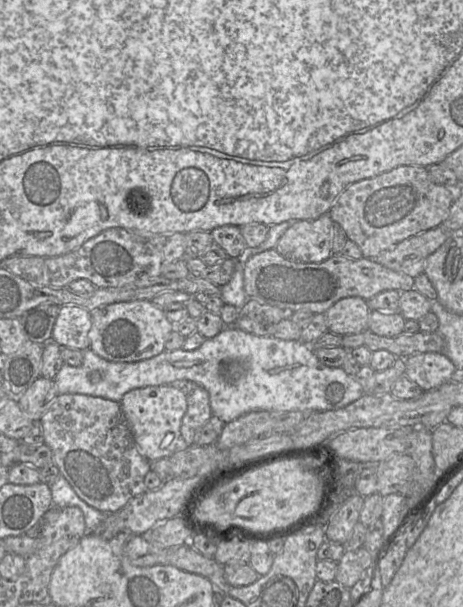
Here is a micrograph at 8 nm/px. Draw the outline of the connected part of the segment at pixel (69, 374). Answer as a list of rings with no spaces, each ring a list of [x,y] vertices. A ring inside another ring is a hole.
[[[233,326],[224,327],[195,350],[165,349],[152,358],[136,362],[109,361],[88,347],[83,351],[80,366],[63,363],[53,380],[58,394],[86,394],[116,402],[120,402],[123,395],[132,389],[190,380],[208,391],[212,414],[225,424],[253,410],[271,413],[336,410],[364,395],[363,385],[353,376],[342,367],[329,367],[320,362],[311,346],[301,340],[258,336]],[[229,361],[242,361],[245,365],[244,374],[236,381],[228,381],[222,376],[222,365]],[[92,370],[102,373],[99,383],[89,380]]]

